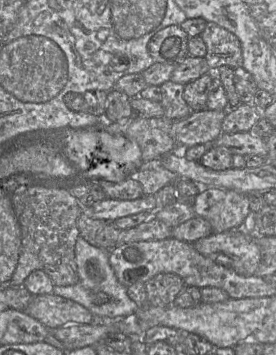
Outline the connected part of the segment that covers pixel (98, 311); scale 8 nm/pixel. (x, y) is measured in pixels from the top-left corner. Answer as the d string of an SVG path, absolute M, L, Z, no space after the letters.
M79 236L75 244L75 261L78 281L70 286L54 286L53 293L73 300L87 308L96 320L117 320L134 314L138 305L129 298L127 287L122 285L109 262L109 251L94 246Z

